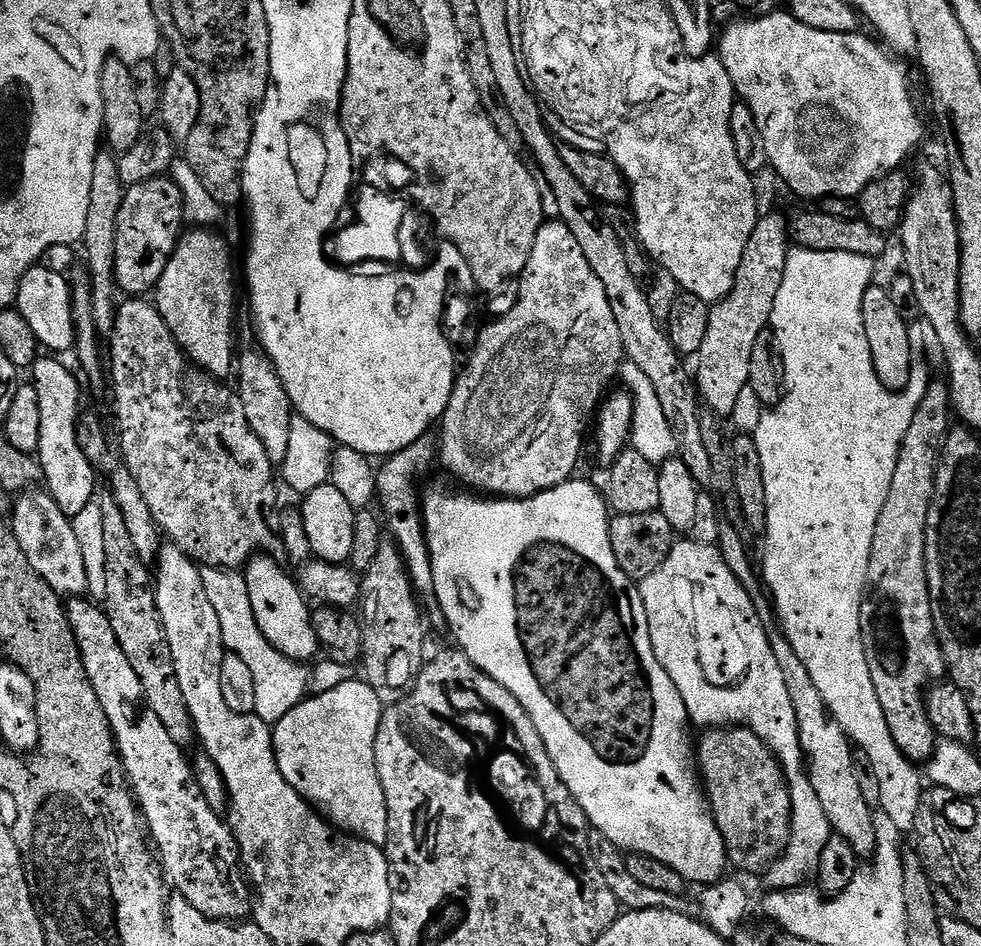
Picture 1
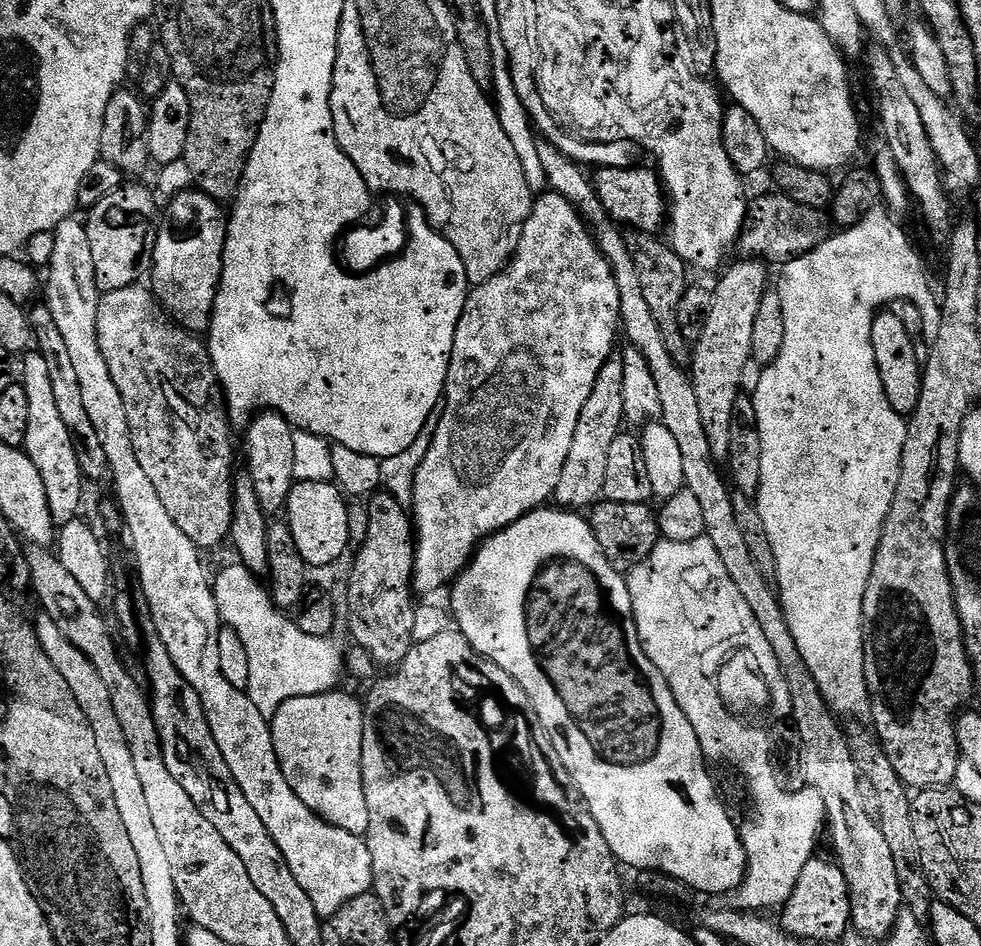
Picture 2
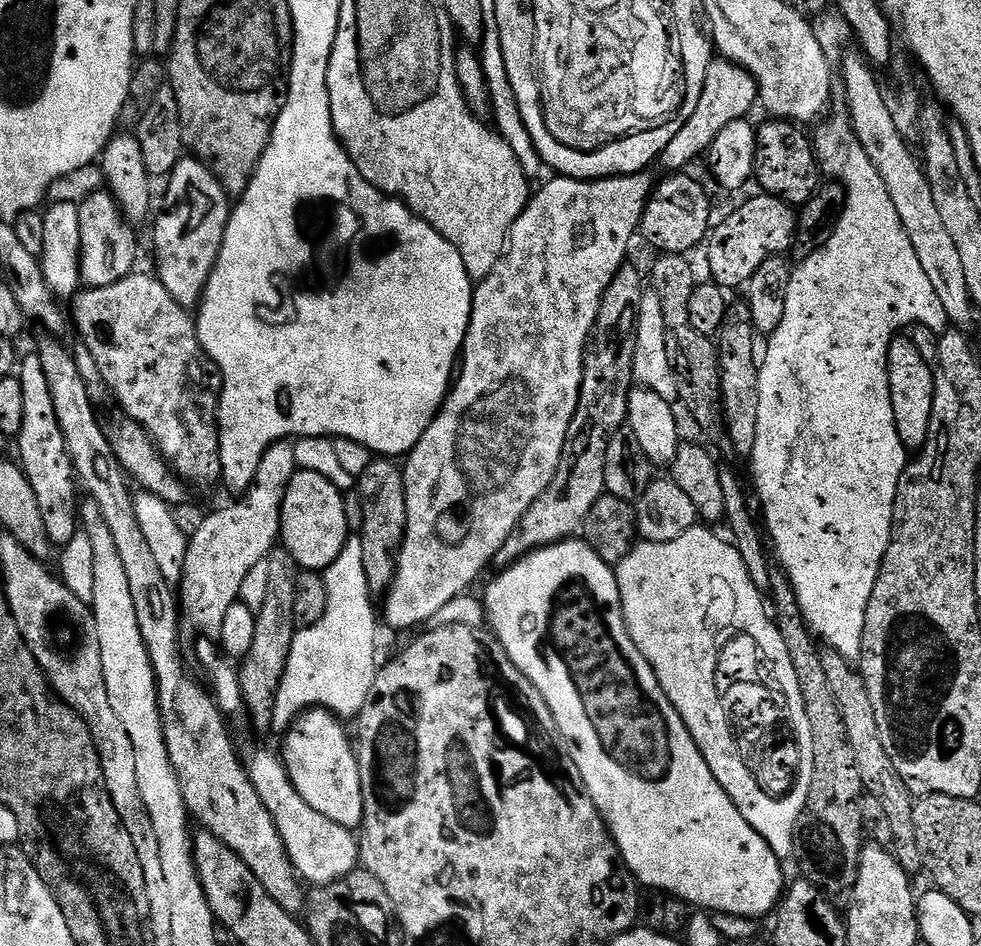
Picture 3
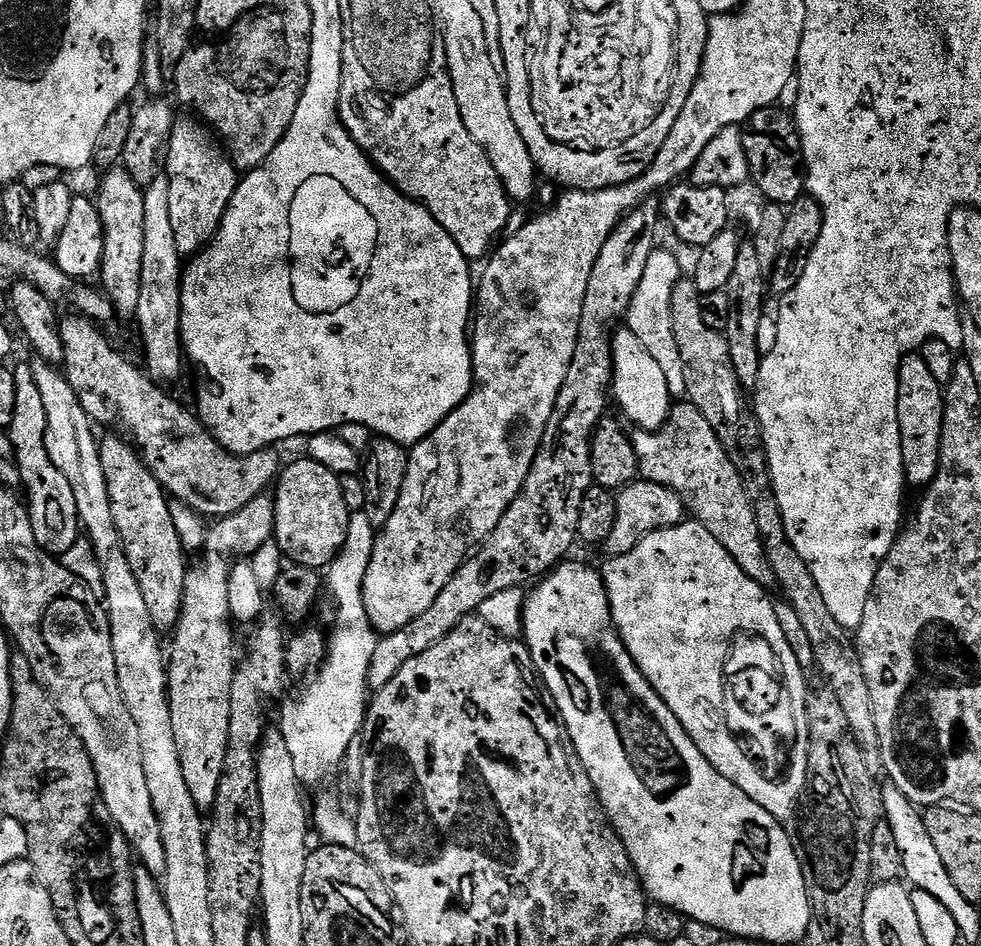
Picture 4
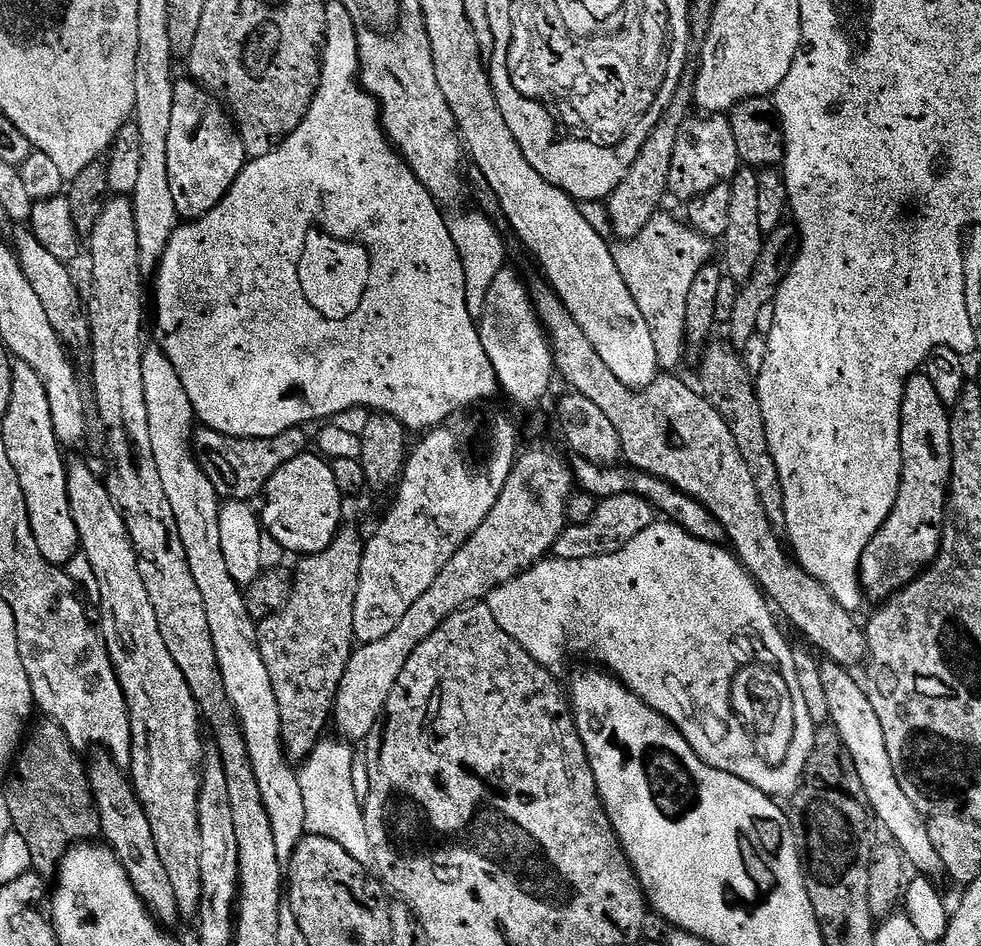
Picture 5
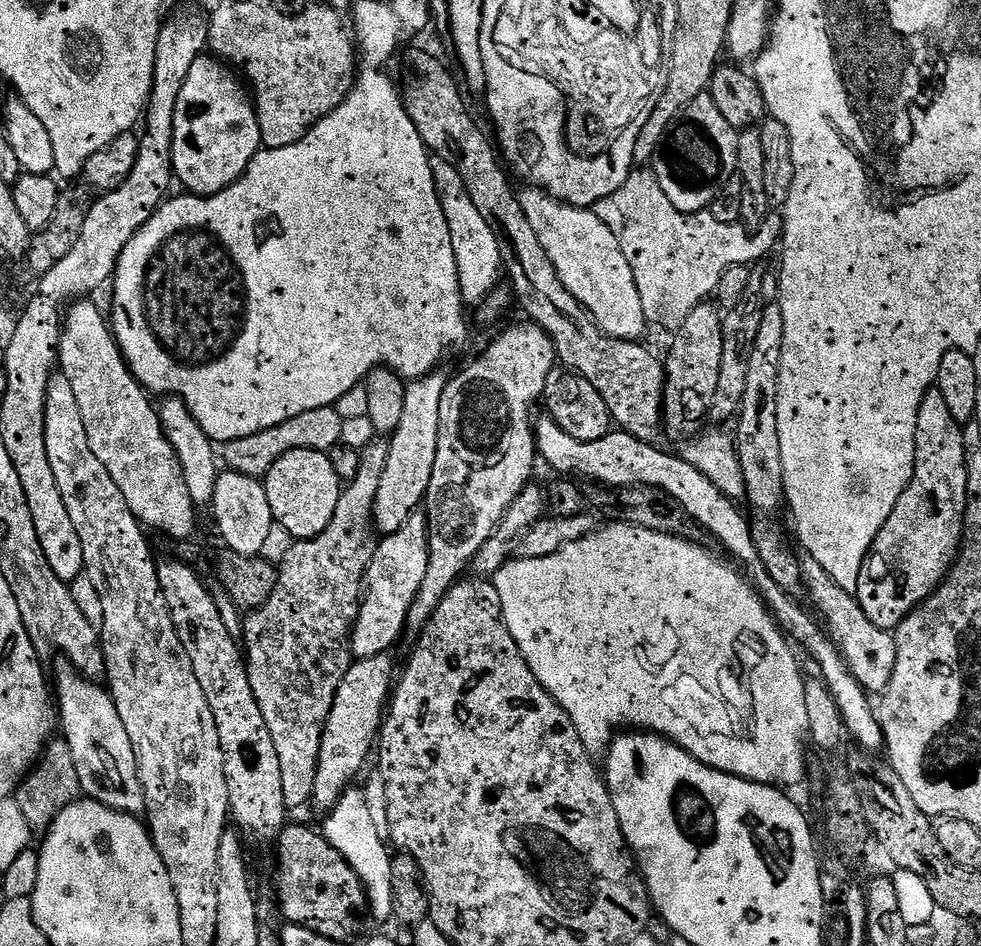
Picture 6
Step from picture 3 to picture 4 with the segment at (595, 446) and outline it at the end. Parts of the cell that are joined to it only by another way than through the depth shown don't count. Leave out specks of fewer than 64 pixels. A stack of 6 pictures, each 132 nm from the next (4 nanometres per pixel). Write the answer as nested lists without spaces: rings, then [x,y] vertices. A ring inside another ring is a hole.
[[[648,198],[635,205],[628,215],[617,224],[602,252],[598,254],[598,262],[594,262],[594,270],[590,274],[590,282],[586,286],[586,298],[582,302],[582,318],[578,326],[578,342],[574,346],[574,358],[570,358],[570,366],[566,370],[566,382],[562,382],[562,390],[556,399],[554,410],[550,414],[550,422],[546,426],[544,436],[540,439],[540,449],[532,462],[530,474],[524,480],[520,492],[514,498],[511,506],[502,514],[496,529],[484,539],[461,564],[458,571],[442,586],[438,598],[426,614],[414,618],[402,630],[381,635],[376,641],[376,649],[370,658],[367,687],[379,690],[418,654],[422,654],[431,644],[437,644],[446,634],[450,634],[460,625],[467,616],[479,613],[482,602],[486,598],[494,598],[494,594],[502,594],[502,590],[510,590],[517,586],[524,586],[527,580],[535,581],[552,571],[557,564],[565,559],[564,556],[577,543],[578,514],[582,506],[582,498],[588,488],[593,487],[592,478],[592,431],[596,423],[605,419],[604,412],[610,408],[610,389],[612,386],[612,350],[610,347],[610,327],[608,320],[615,316],[623,317],[627,313],[630,302],[646,272],[646,262],[650,254],[657,247],[656,223],[661,223],[662,216],[658,211],[657,201]]]

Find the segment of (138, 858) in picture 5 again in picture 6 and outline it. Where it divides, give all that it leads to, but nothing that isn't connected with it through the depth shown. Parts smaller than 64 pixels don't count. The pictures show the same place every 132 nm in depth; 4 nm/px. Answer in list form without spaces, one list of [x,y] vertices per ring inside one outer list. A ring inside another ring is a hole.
[[[63,658],[57,659],[56,664],[56,684],[54,680],[54,704],[58,709],[58,728],[62,733],[62,738],[70,746],[70,755],[74,758],[74,770],[78,770],[78,778],[80,779],[81,793],[87,799],[97,800],[102,802],[102,806],[106,806],[110,810],[118,810],[119,812],[125,812],[131,816],[143,817],[145,815],[144,807],[146,806],[146,798],[144,797],[144,791],[142,790],[142,782],[140,781],[140,775],[138,774],[138,762],[136,761],[136,755],[134,754],[134,746],[130,742],[130,734],[126,734],[126,726],[122,726],[122,718],[118,718],[118,706],[114,702],[111,691],[107,687],[101,686],[99,683],[93,682],[89,677],[83,676],[75,666],[69,660]]]

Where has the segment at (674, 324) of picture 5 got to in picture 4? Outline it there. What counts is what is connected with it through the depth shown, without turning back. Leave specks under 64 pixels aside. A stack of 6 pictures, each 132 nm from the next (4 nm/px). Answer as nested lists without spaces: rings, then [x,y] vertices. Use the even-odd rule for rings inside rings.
[[[654,250],[646,262],[646,272],[638,282],[634,298],[626,313],[626,327],[646,346],[646,351],[658,362],[662,374],[666,377],[666,386],[674,398],[687,397],[686,374],[682,354],[678,350],[678,342],[674,338],[674,322],[670,318],[670,298],[674,294],[674,286],[682,278],[680,264],[668,252]]]

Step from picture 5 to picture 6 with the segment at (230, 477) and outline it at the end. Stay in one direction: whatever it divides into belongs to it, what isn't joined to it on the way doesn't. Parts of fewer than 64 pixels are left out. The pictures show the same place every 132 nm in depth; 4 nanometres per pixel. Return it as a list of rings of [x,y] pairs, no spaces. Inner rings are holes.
[[[335,407],[306,410],[302,414],[294,414],[286,422],[278,426],[270,426],[258,434],[250,434],[246,438],[227,441],[222,448],[222,460],[229,469],[241,472],[247,476],[263,478],[270,470],[276,459],[290,450],[306,450],[313,448],[319,452],[327,452],[329,448],[341,443],[343,420],[341,420]]]

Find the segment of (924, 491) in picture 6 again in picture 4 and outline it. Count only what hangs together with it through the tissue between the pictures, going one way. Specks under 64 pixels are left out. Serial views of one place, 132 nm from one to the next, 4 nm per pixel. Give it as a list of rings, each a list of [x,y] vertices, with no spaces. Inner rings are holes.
[[[918,354],[904,359],[898,378],[898,426],[902,434],[904,479],[917,490],[923,489],[940,471],[940,439],[944,425],[942,386],[930,374],[926,362]]]

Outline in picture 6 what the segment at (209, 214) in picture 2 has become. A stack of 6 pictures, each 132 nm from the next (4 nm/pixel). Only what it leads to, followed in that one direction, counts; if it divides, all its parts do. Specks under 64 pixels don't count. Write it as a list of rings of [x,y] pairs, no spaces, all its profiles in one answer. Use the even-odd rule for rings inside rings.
[[[201,54],[192,61],[174,106],[172,130],[172,175],[181,184],[185,193],[193,196],[212,196],[228,188],[244,175],[248,164],[261,151],[260,127],[256,109],[245,85],[235,80],[233,69],[225,66],[215,55]]]

